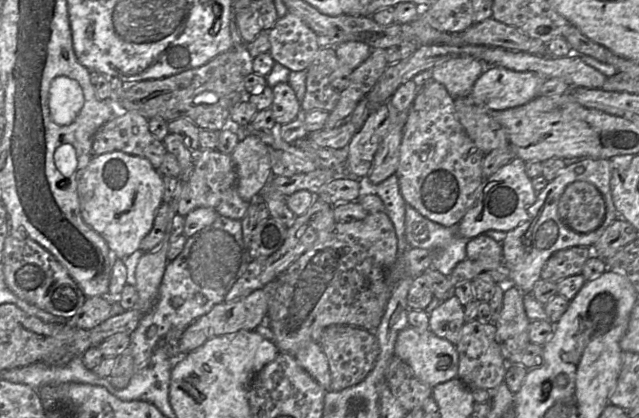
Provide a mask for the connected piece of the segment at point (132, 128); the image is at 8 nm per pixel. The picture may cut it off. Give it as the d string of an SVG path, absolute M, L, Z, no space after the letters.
M122 111L94 135L92 156L120 151L146 158L158 170L167 152L149 131L149 119L137 111Z

